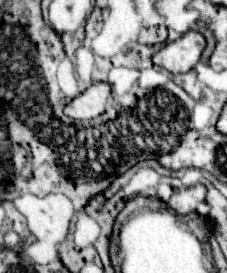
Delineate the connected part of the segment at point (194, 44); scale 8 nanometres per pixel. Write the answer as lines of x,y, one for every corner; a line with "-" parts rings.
191,30
185,36
181,36
179,40
163,44
161,50
153,56
153,62
173,74
183,74
183,72
189,72
191,68
195,68
205,46
207,46
205,38
199,32

